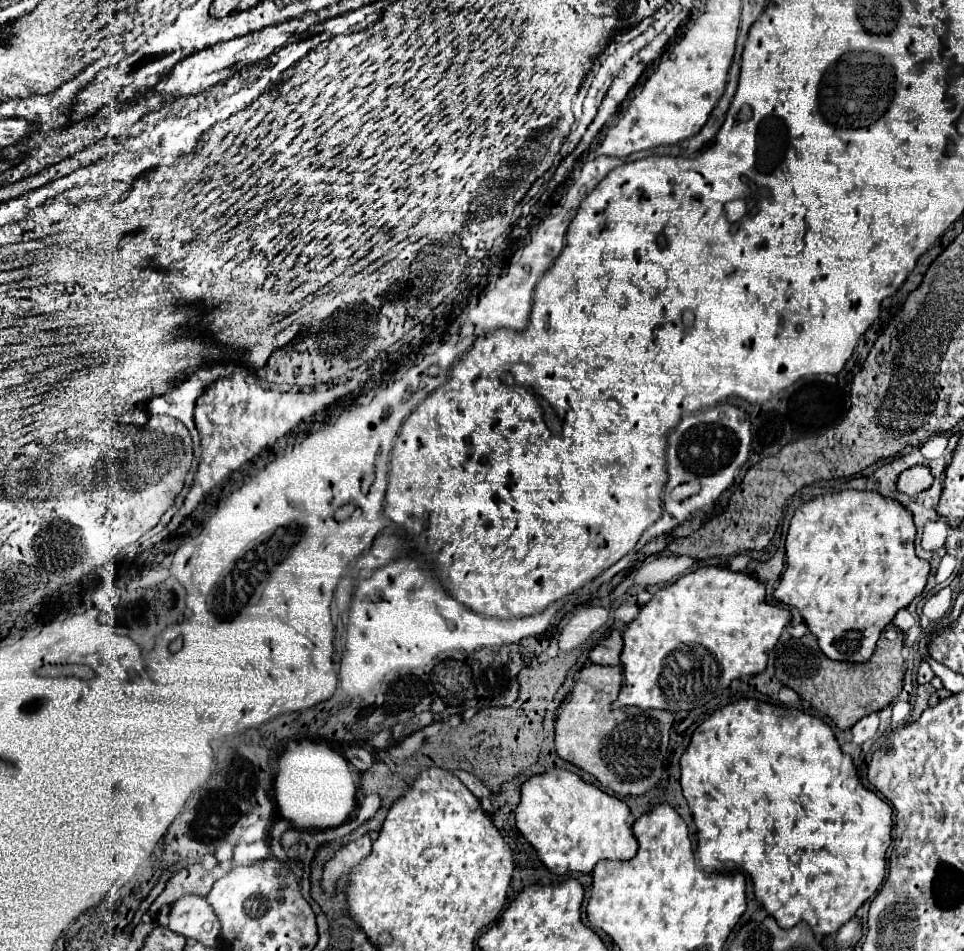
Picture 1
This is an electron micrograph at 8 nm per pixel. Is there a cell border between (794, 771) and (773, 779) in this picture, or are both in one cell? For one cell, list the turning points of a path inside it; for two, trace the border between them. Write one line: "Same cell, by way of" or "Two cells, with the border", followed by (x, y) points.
Same cell, by way of (780, 786)

